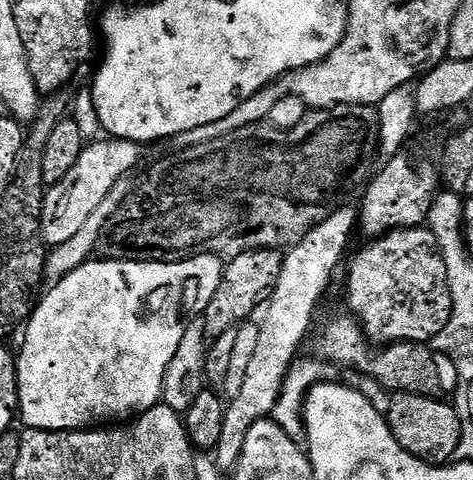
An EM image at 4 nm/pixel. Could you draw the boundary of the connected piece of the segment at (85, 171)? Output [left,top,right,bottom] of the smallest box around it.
[40,138,145,246]

